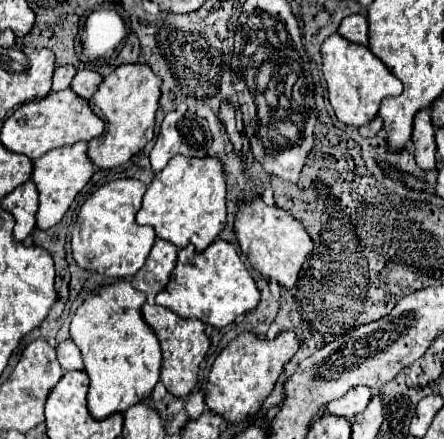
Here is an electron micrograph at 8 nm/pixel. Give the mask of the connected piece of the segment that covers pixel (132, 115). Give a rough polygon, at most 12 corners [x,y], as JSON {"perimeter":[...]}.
{"perimeter":[[141,63],[105,79],[77,71],[71,91],[105,121],[89,141],[97,169],[153,139],[161,79]]}

